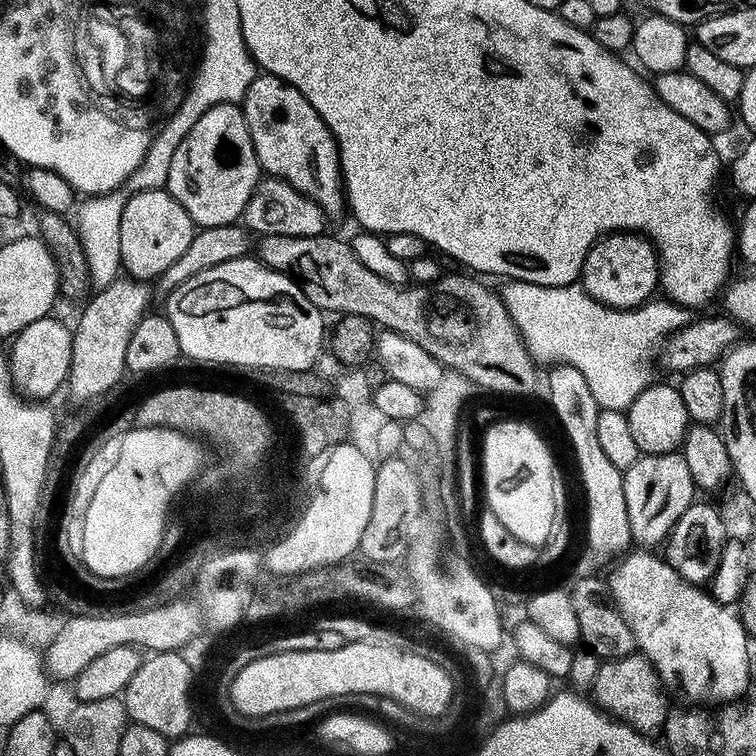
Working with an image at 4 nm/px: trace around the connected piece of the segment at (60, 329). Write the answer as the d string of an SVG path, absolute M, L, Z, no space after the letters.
M49 314L38 318L38 322L30 322L30 326L26 326L26 330L16 333L11 341L10 347L10 363L12 365L12 384L21 396L33 401L44 402L55 394L59 388L65 387L68 371L72 365L72 333L73 329L68 328L60 320L55 320L55 315Z

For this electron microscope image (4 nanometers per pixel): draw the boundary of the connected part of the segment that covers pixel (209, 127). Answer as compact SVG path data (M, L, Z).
M218 104L206 110L198 122L194 122L194 130L178 142L178 150L174 150L174 158L170 158L170 174L166 191L190 214L190 218L200 228L210 226L226 226L237 223L243 217L246 206L254 194L256 185L262 179L262 169L254 154L254 142L250 138L250 130L244 121L244 109L237 104Z

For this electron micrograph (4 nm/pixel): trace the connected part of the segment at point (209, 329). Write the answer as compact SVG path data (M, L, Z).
M245 258L210 266L202 274L194 274L167 297L166 315L178 334L178 346L185 357L204 364L233 364L236 368L273 368L306 372L317 367L316 359L326 348L325 313L320 311L289 276L270 270L259 259Z

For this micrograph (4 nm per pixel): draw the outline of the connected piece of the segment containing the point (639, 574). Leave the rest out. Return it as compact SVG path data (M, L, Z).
M652 550L629 551L619 561L621 564L612 576L611 597L628 619L639 655L652 663L665 689L672 694L677 692L682 699L689 700L689 705L727 706L739 701L739 696L752 680L752 664L748 661L750 635L743 619L735 607L716 600L711 591L705 590L699 583L688 581L663 555L656 555L660 554Z

